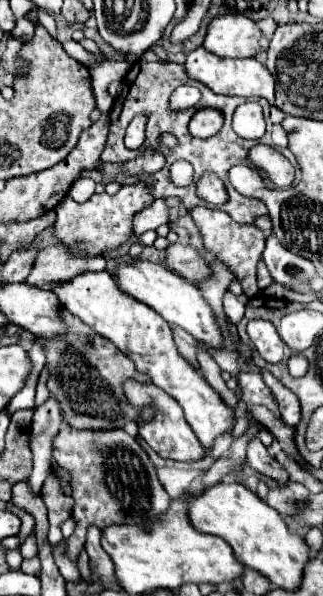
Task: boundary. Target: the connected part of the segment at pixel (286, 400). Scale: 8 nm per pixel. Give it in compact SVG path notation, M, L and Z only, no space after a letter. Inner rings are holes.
M261 370L261 376L265 380L265 384L269 386L269 390L275 394L277 402L279 402L279 410L281 410L281 416L287 424L291 426L297 426L299 420L301 420L301 404L299 404L299 398L295 398L295 394L291 390L287 390L269 370Z

